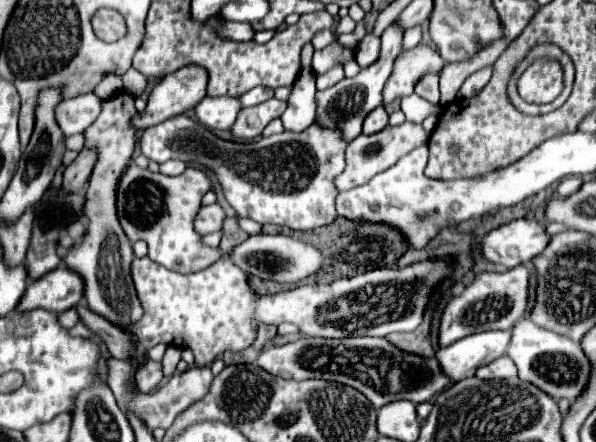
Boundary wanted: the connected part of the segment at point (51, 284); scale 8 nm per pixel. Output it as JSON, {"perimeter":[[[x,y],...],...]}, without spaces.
{"perimeter":[[[58,267],[38,281],[32,281],[16,305],[16,311],[28,309],[48,309],[54,313],[62,313],[72,309],[82,299],[84,283],[82,279],[66,267]]]}

